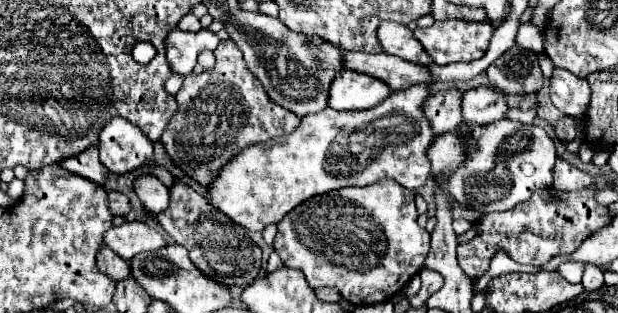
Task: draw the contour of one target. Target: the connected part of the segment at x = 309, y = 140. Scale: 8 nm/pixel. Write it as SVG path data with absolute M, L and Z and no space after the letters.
M412 85L406 91L394 91L386 101L382 101L374 109L366 111L334 111L326 109L314 115L302 117L300 127L288 137L278 137L266 143L256 143L246 147L238 157L234 157L226 167L222 167L218 179L208 189L212 205L228 215L234 223L250 231L262 231L270 223L278 223L288 211L292 211L298 203L322 195L326 191L342 189L342 187L366 187L370 183L378 183L382 179L392 179L406 189L416 191L430 177L430 161L424 151L434 133L422 115L422 103L428 95L426 85Z

